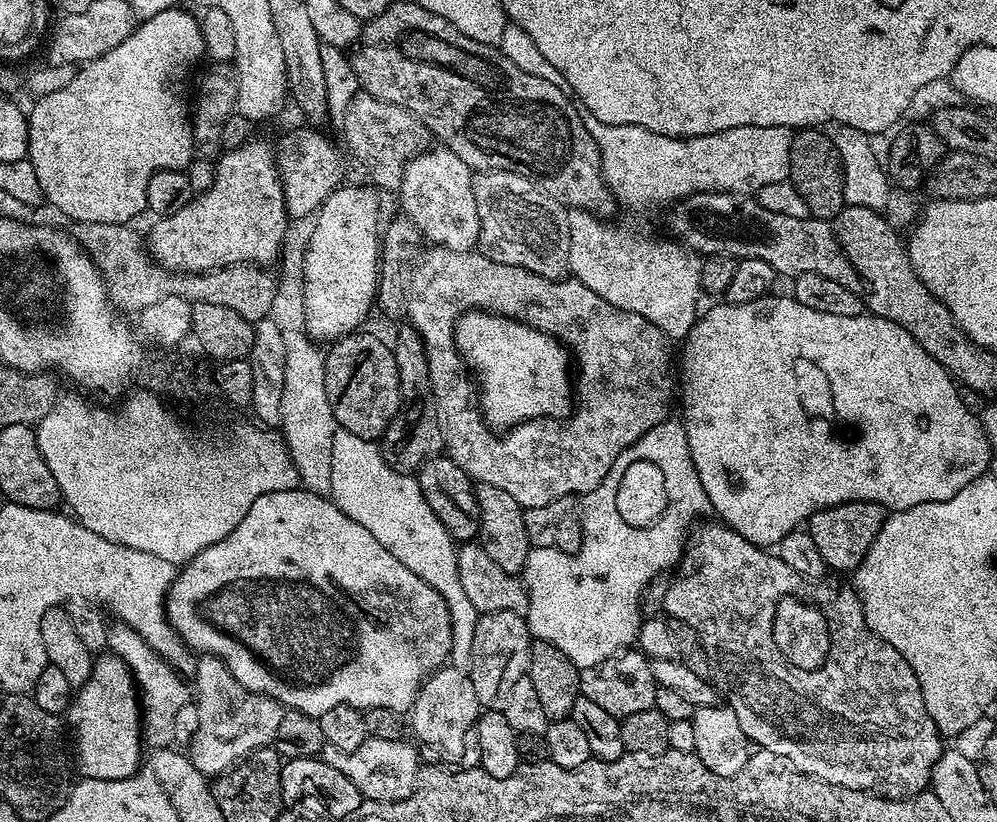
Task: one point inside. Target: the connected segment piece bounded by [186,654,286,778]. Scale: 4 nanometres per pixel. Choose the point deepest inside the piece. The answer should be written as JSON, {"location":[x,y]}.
{"location":[233,722]}

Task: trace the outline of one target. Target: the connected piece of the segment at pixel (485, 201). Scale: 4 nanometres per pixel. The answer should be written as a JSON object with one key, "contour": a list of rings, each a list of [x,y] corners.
{"contour":[[[506,170],[493,172],[477,171],[472,177],[472,193],[474,206],[478,208],[480,223],[479,251],[499,264],[509,264],[538,274],[547,280],[563,280],[569,275],[570,262],[570,222],[569,209],[559,204],[550,194],[546,194],[532,180],[522,174],[514,174]]]}

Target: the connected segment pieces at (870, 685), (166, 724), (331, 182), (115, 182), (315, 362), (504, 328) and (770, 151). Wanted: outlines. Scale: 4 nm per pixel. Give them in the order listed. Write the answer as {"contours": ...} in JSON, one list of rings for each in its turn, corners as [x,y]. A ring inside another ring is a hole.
{"contours":[[[[715,523],[704,524],[700,529],[698,529],[699,527],[695,529],[696,537],[694,537],[694,532],[687,545],[686,556],[687,559],[700,560],[700,565],[693,572],[686,573],[681,580],[674,581],[665,590],[664,608],[669,612],[667,615],[671,619],[686,622],[686,626],[690,626],[698,634],[708,655],[708,661],[712,664],[715,687],[722,693],[728,707],[734,710],[734,714],[738,714],[738,726],[742,726],[749,741],[757,749],[773,752],[786,758],[796,771],[805,772],[808,776],[817,776],[819,780],[825,780],[843,788],[879,794],[889,800],[906,800],[925,791],[932,782],[932,767],[946,750],[945,741],[940,735],[938,726],[934,726],[934,718],[930,718],[930,714],[926,710],[918,686],[918,678],[906,662],[906,658],[902,658],[902,654],[898,654],[898,650],[894,650],[894,646],[890,646],[868,629],[868,623],[864,621],[860,597],[857,596],[855,587],[848,585],[847,588],[844,584],[828,584],[829,582],[817,583],[820,600],[824,600],[824,608],[828,608],[828,618],[832,620],[832,640],[836,640],[836,648],[832,648],[832,657],[828,661],[828,668],[824,668],[824,672],[812,672],[812,676],[808,676],[808,672],[788,672],[788,668],[784,668],[784,664],[780,664],[780,656],[776,656],[776,648],[772,648],[772,638],[768,636],[768,628],[772,628],[772,604],[776,604],[776,596],[780,596],[781,592],[788,592],[788,588],[804,588],[804,580],[794,570],[790,570],[790,566],[786,566],[786,562],[782,562],[779,556],[765,550],[761,545],[750,543],[746,538],[742,538],[742,534],[738,534],[727,524]]],[[[113,623],[108,630],[108,648],[124,659],[124,665],[132,669],[142,705],[142,736],[152,743],[153,749],[167,748],[174,741],[174,714],[190,703],[190,688],[184,685],[179,671],[173,668],[128,624]]],[[[308,128],[288,132],[280,141],[275,141],[276,169],[280,171],[280,181],[289,217],[319,209],[323,206],[324,200],[345,183],[345,153],[341,152],[322,133],[311,132]]],[[[174,6],[137,23],[126,42],[88,61],[62,90],[39,97],[32,112],[30,108],[27,113],[26,160],[32,163],[32,172],[45,198],[72,222],[127,224],[135,221],[135,216],[147,209],[146,186],[150,186],[152,175],[162,170],[187,169],[197,155],[190,104],[184,101],[184,95],[188,92],[192,67],[204,59],[199,19]]],[[[286,330],[282,346],[286,348],[286,370],[278,428],[284,437],[294,466],[298,466],[301,485],[307,491],[328,494],[330,450],[334,447],[334,434],[338,425],[332,413],[330,398],[326,394],[325,353],[316,349],[319,347],[304,330]]],[[[479,310],[463,312],[456,319],[456,329],[452,331],[456,349],[465,365],[474,373],[475,379],[488,384],[481,389],[479,387],[478,403],[484,414],[484,423],[493,430],[515,428],[530,418],[542,420],[540,412],[550,411],[548,400],[535,400],[533,396],[524,393],[528,376],[544,376],[544,372],[552,372],[552,364],[524,364],[524,332],[527,328],[528,325],[511,320],[508,316]],[[504,390],[519,394],[517,400],[504,400]]],[[[580,108],[580,117],[590,130],[594,142],[600,151],[600,169],[606,186],[616,197],[617,205],[623,208],[656,208],[659,204],[671,206],[692,196],[696,192],[735,192],[737,194],[754,194],[770,182],[788,180],[790,174],[790,146],[793,133],[778,126],[738,126],[722,130],[709,136],[691,136],[685,140],[678,136],[654,134],[642,126],[610,126],[598,122],[590,110]]]]}

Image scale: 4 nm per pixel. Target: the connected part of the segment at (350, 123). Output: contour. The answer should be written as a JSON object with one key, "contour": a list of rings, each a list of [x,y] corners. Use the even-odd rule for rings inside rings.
{"contour":[[[363,90],[357,91],[350,106],[346,106],[342,131],[350,156],[352,151],[353,158],[362,167],[368,168],[368,180],[380,190],[399,189],[405,164],[419,152],[425,151],[430,144],[428,128],[417,116],[394,102],[374,98]]]}

